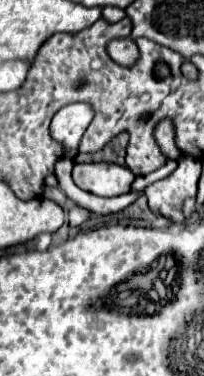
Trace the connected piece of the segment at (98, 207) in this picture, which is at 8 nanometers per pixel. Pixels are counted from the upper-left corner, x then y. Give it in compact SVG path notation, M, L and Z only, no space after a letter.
M75 190L75 204L83 206L95 214L111 214L111 212L119 212L123 208L127 208L131 202L137 200L135 192L129 194L121 194L115 198L99 198L93 194L87 194L83 190Z

